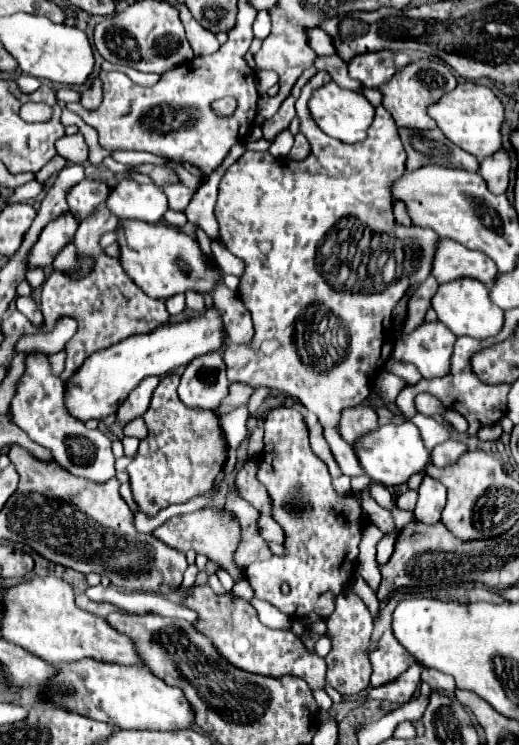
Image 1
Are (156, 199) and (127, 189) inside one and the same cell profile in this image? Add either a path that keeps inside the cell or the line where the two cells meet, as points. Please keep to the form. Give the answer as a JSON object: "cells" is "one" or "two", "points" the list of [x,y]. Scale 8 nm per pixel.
{"cells":"one","points":[[153,203]]}

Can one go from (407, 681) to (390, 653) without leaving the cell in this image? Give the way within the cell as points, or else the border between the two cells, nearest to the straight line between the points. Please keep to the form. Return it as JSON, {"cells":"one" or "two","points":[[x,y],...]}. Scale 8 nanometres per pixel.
{"cells":"two","points":[[371,687],[378,687],[386,684],[386,682],[394,681],[402,672],[405,672],[410,666],[417,663]]}

